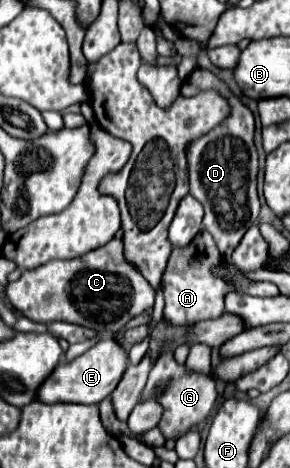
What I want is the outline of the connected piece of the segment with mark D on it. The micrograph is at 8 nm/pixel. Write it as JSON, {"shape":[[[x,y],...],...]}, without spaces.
{"shape":[[[194,69],[180,87],[182,97],[194,97],[202,91],[218,91],[230,105],[230,115],[204,137],[188,143],[188,175],[190,175],[190,195],[196,197],[204,207],[204,227],[212,233],[224,259],[230,259],[232,251],[238,247],[242,235],[248,227],[258,221],[260,201],[256,193],[256,173],[258,173],[258,153],[254,147],[254,115],[242,105],[238,97],[230,91],[216,75],[210,71]]]}

